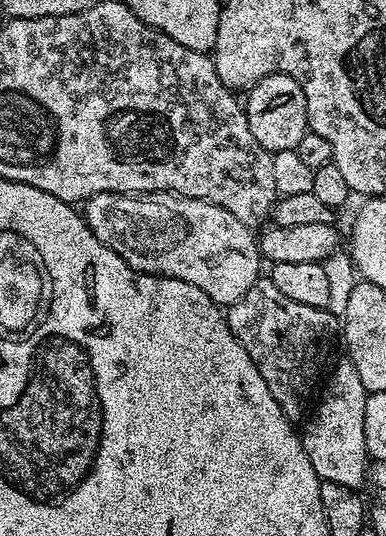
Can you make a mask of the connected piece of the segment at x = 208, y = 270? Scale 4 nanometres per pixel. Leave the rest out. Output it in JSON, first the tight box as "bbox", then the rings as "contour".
{"bbox":[81,193,261,307],"contour":[[[98,193],[87,198],[81,209],[81,216],[93,231],[95,238],[101,243],[105,243],[105,247],[112,249],[130,269],[135,269],[138,273],[154,273],[156,277],[181,279],[185,283],[205,291],[205,295],[209,295],[209,299],[220,307],[229,307],[233,303],[237,303],[237,299],[241,299],[241,295],[245,295],[245,291],[249,291],[249,287],[253,287],[253,283],[258,281],[261,276],[261,270],[259,270],[261,258],[256,234],[245,223],[241,223],[241,219],[237,219],[237,215],[229,215],[229,211],[225,211],[208,201],[182,197],[179,193],[144,193],[142,195],[134,193]]]}

